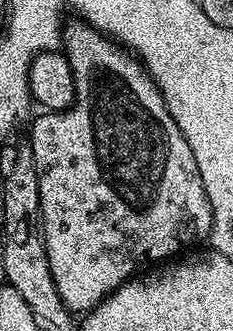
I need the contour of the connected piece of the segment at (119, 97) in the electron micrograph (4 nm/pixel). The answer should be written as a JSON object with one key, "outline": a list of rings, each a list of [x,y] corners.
{"outline":[[[73,19],[73,21],[64,26],[63,29],[63,52],[66,59],[69,61],[69,66],[73,72],[73,78],[75,79],[75,91],[77,92],[76,102],[70,109],[62,109],[60,111],[45,111],[40,115],[42,117],[34,116],[33,130],[30,131],[29,137],[27,137],[28,144],[33,147],[33,169],[37,172],[37,178],[39,179],[39,203],[41,204],[41,221],[45,225],[45,242],[47,243],[47,257],[49,259],[49,266],[51,267],[51,279],[55,279],[55,287],[59,287],[59,295],[63,299],[63,303],[69,308],[70,313],[74,315],[85,315],[90,311],[97,308],[102,301],[106,301],[110,295],[119,288],[120,285],[124,285],[126,281],[130,280],[148,261],[157,261],[153,263],[165,263],[170,259],[176,258],[180,249],[189,249],[192,245],[197,245],[202,240],[203,242],[208,238],[209,233],[213,229],[213,212],[211,211],[211,203],[207,199],[207,191],[203,187],[203,179],[199,175],[199,167],[195,167],[195,155],[191,155],[191,147],[187,143],[187,139],[183,139],[183,131],[179,131],[179,123],[175,123],[175,119],[171,115],[171,111],[167,107],[167,103],[163,99],[163,95],[159,91],[159,87],[153,81],[153,77],[145,69],[145,66],[141,64],[140,60],[130,50],[122,47],[118,42],[102,35],[98,30],[94,29],[91,25],[86,25],[84,20]]]}

